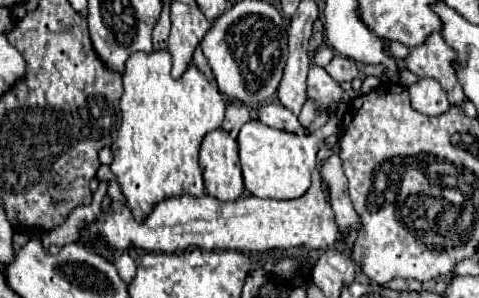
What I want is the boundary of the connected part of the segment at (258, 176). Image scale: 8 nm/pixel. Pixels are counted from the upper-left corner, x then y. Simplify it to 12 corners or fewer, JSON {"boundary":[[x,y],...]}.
{"boundary":[[249,120],[237,136],[245,188],[257,198],[301,198],[321,138]]}

